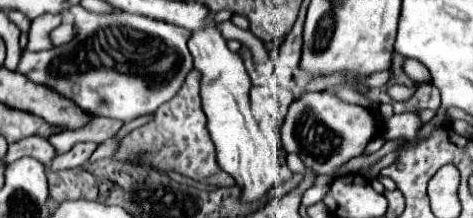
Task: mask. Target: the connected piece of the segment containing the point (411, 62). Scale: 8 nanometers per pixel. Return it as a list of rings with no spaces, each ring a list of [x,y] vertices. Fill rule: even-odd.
[[[406,59],[404,63],[404,71],[410,79],[414,79],[416,83],[432,83],[432,75],[430,71],[416,59]]]

